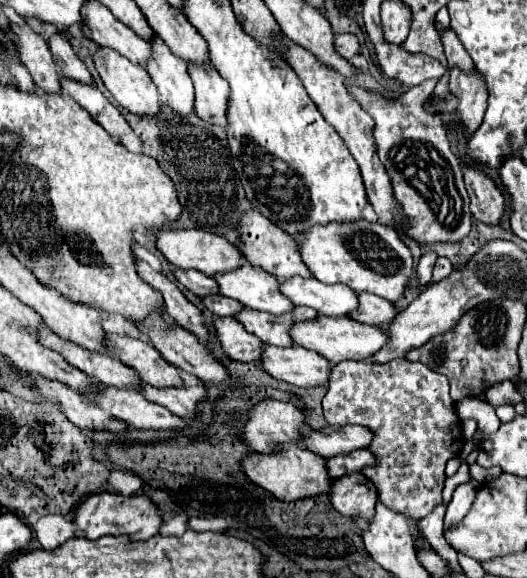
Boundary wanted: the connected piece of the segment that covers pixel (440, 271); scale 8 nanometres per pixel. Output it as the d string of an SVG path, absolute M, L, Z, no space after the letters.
M439 257L437 263L435 263L435 269L433 269L433 281L441 281L443 277L447 277L451 273L453 265L447 257Z

